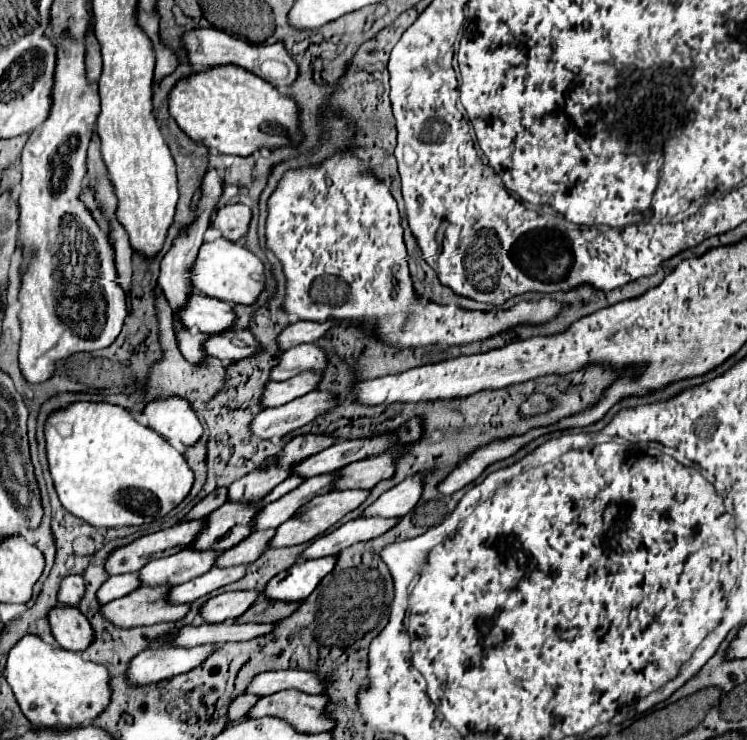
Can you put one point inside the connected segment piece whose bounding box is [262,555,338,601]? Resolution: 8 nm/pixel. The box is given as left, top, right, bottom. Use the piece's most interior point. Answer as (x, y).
(300, 580)

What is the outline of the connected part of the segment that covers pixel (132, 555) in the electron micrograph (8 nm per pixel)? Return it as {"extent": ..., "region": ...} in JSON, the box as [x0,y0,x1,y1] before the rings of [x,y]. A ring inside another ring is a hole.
{"extent":[106,519,206,575],"region":[[[204,519],[184,521],[176,527],[140,537],[138,541],[112,551],[112,555],[106,561],[106,571],[110,575],[140,571],[146,563],[154,559],[168,557],[186,549],[204,531],[204,527],[206,527]]]}

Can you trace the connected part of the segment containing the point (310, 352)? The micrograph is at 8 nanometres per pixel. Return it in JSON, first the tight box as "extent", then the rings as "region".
{"extent":[270,345,328,381],"region":[[[296,345],[288,349],[280,363],[272,369],[270,379],[272,381],[286,381],[298,373],[304,371],[324,371],[328,365],[328,355],[318,345]]]}

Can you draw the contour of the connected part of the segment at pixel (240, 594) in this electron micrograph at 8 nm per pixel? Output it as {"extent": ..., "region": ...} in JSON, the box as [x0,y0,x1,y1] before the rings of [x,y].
{"extent":[202,589,260,623],"region":[[[254,589],[216,595],[202,607],[202,617],[206,623],[222,623],[222,621],[236,619],[244,611],[248,611],[258,597],[260,597],[260,591],[254,591]]]}

